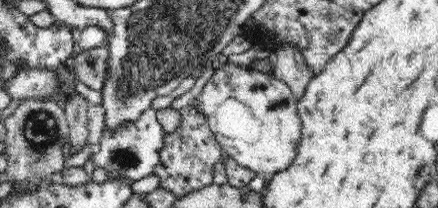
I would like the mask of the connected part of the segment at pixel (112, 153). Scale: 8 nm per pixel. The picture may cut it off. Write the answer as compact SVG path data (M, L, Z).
M149 107L149 109L143 111L137 122L129 123L127 127L123 127L111 136L105 134L102 137L101 149L95 155L92 155L93 163L97 167L107 169L113 180L117 177L127 177L137 181L154 173L155 166L161 161L161 151L165 149L165 137L167 135L163 126L159 124L157 114L157 109Z

